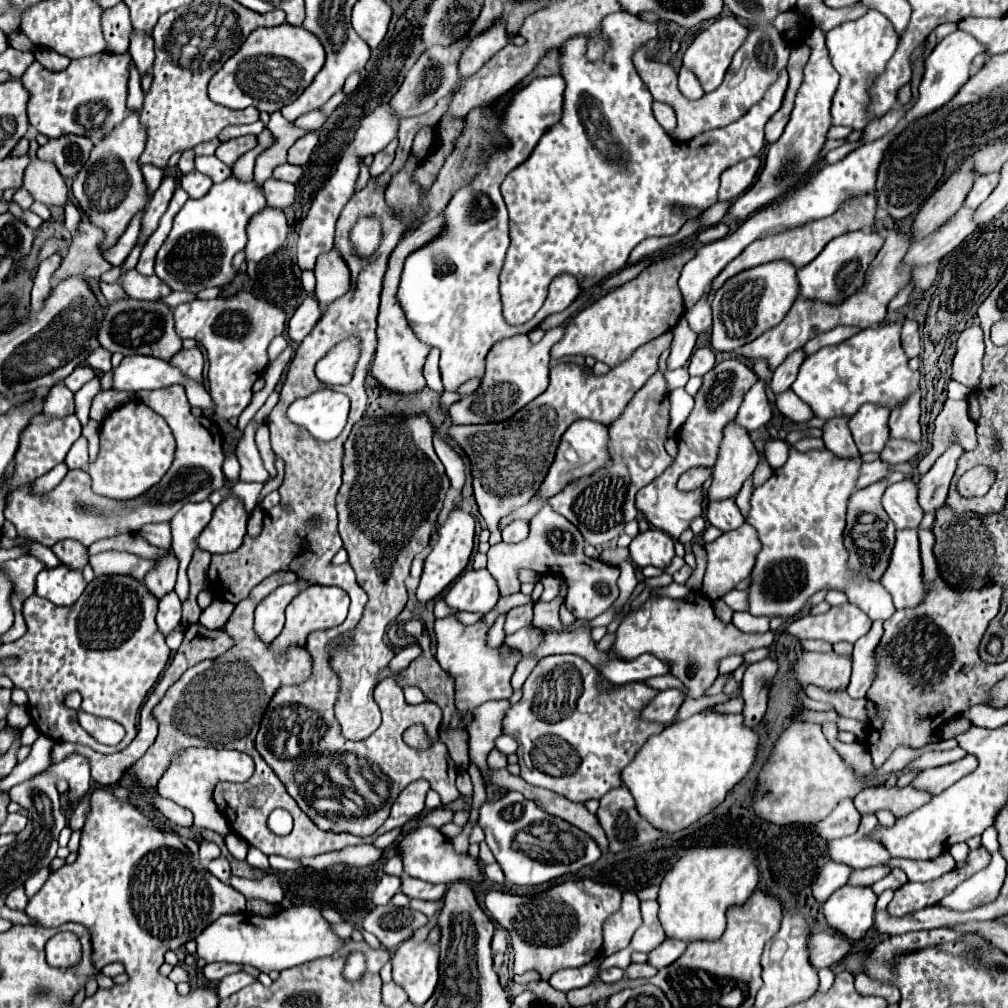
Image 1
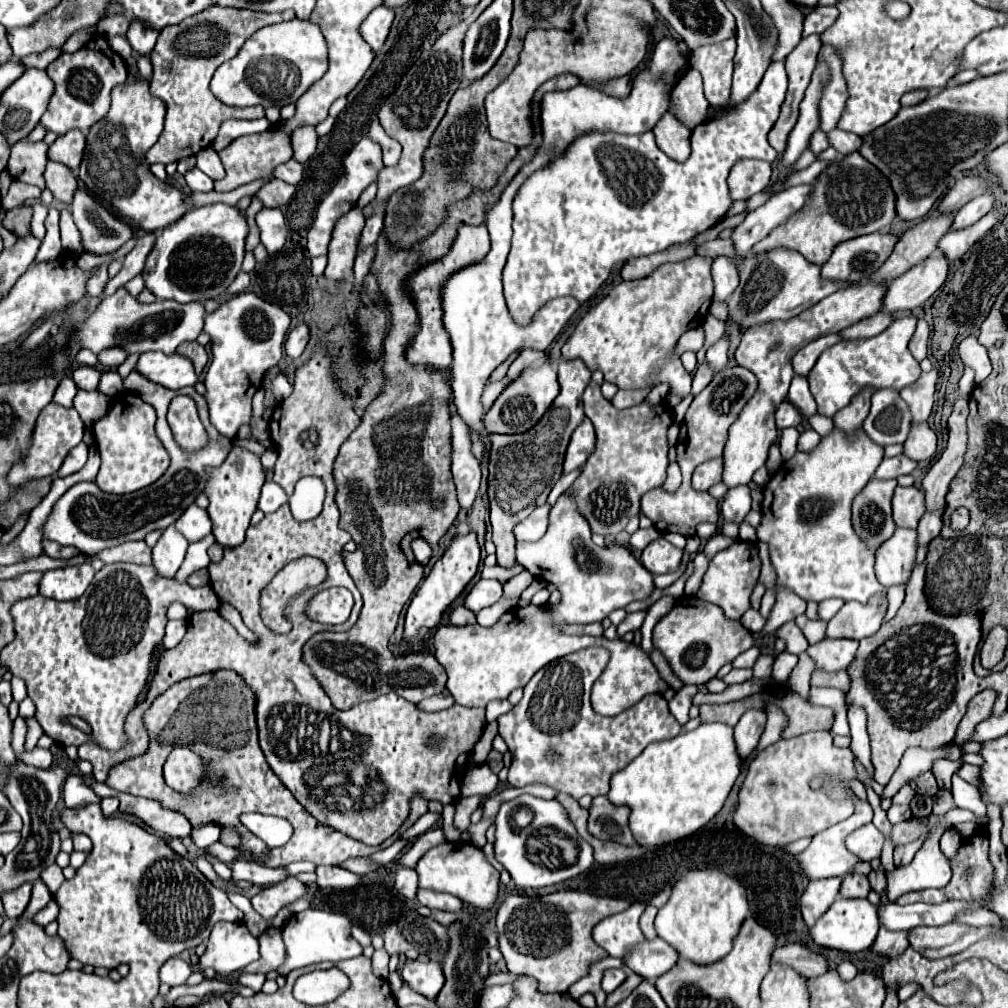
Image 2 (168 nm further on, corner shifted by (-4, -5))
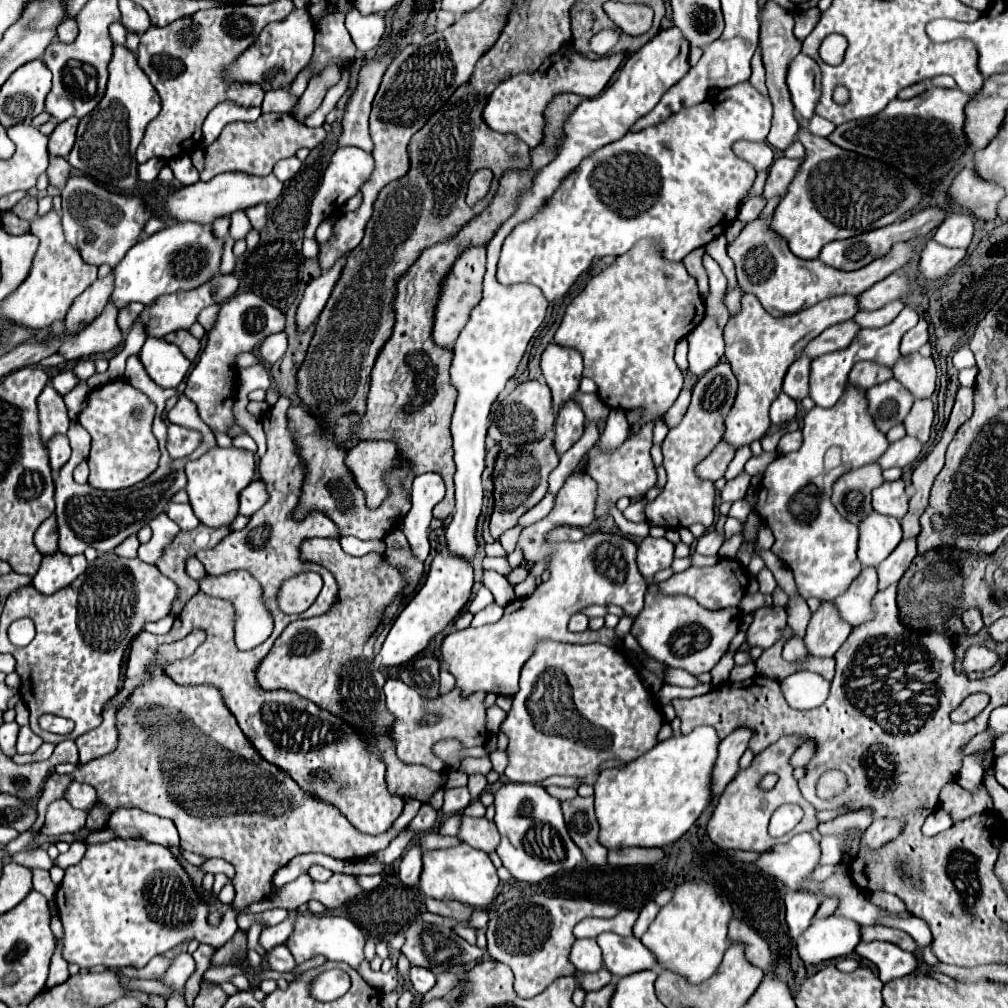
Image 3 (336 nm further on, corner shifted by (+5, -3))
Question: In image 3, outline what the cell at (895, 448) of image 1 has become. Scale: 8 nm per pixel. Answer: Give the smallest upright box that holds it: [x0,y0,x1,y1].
[904,400,934,444]

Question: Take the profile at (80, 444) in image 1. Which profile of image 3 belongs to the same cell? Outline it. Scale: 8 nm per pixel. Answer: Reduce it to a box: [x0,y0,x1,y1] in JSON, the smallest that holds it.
[48,436,70,474]

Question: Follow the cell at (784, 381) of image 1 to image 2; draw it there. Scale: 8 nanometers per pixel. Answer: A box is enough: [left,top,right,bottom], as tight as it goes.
[791,334,841,376]

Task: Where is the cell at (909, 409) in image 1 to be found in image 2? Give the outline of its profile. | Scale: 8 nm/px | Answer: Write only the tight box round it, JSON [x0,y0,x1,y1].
[899,370,937,422]

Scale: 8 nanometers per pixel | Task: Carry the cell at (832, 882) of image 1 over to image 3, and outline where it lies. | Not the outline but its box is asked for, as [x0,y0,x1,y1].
[784,890,822,940]

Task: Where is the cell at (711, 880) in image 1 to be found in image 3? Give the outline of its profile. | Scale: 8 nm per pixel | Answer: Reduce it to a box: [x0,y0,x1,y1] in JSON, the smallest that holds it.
[640,882,732,984]

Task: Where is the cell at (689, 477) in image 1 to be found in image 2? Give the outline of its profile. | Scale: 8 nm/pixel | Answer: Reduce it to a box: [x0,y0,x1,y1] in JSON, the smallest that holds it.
[693,458,723,492]

